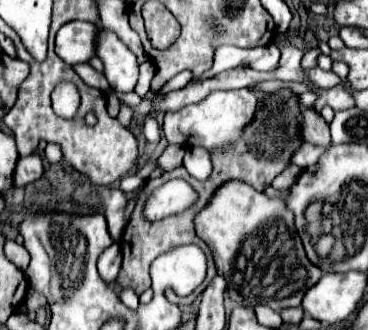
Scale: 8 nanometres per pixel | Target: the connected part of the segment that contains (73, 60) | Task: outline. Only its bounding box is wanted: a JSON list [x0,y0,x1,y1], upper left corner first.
[55,21,99,67]

